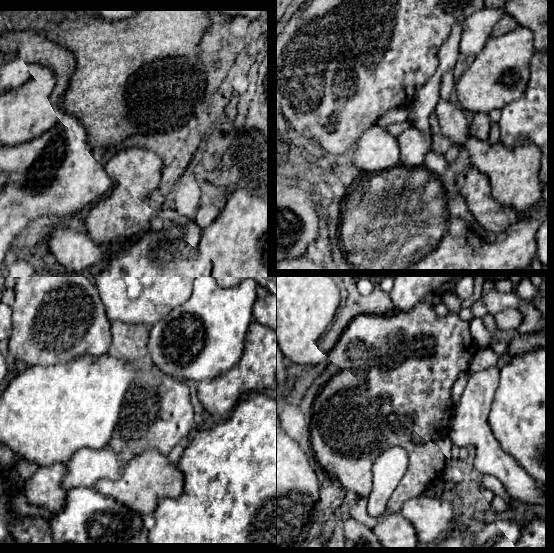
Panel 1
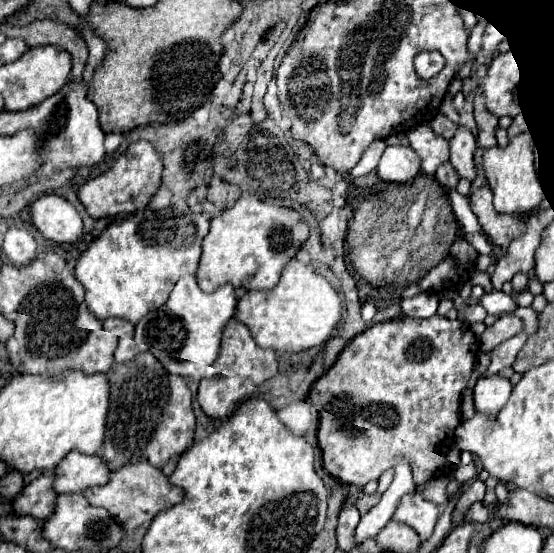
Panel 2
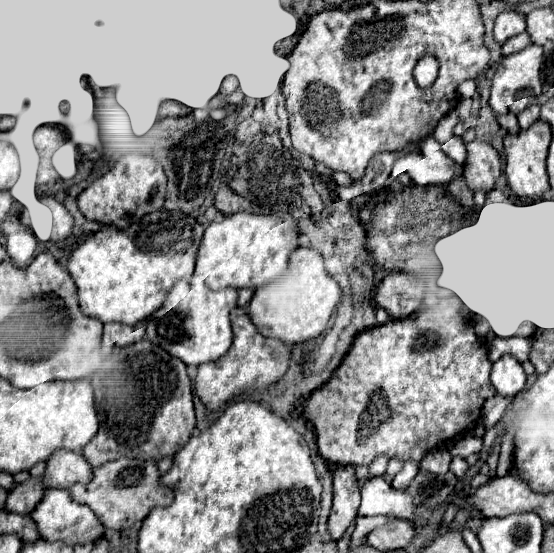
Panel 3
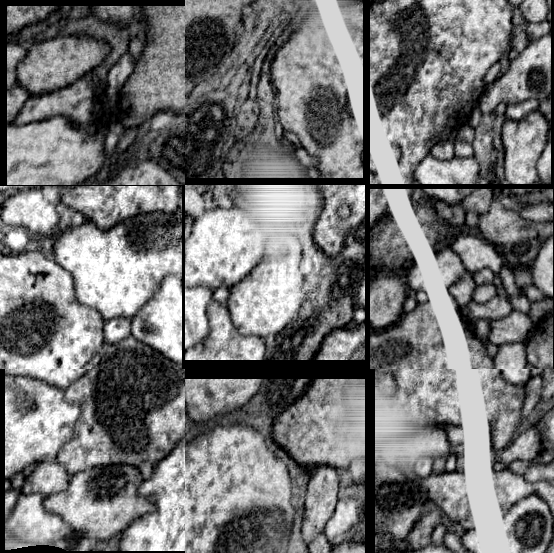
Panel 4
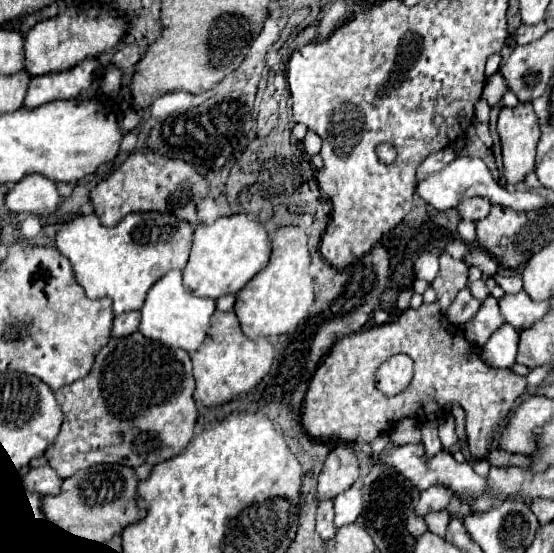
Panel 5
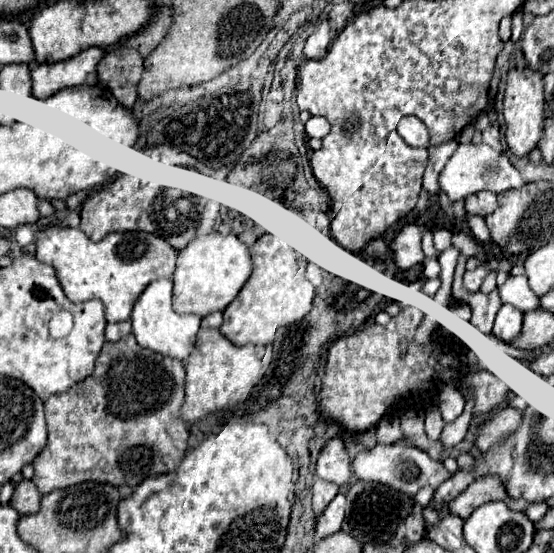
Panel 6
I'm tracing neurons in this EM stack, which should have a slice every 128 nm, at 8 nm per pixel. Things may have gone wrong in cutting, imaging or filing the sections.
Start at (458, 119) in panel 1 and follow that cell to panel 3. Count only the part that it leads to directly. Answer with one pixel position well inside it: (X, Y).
(482, 169)

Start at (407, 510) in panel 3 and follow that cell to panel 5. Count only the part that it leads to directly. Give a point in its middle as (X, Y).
(347, 508)

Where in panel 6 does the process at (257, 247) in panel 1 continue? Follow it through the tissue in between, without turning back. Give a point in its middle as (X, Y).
(211, 271)

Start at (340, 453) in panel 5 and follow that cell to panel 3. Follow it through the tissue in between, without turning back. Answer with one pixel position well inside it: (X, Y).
(347, 492)

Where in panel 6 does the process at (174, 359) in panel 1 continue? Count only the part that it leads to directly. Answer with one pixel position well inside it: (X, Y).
(156, 326)

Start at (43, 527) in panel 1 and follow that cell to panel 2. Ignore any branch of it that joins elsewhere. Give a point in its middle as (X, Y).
(28, 531)

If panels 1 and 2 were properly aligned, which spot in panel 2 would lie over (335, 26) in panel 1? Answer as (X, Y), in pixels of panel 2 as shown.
(341, 39)

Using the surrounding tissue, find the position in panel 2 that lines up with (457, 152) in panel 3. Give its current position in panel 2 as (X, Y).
(442, 154)

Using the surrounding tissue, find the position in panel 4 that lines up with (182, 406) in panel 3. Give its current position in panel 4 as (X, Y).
(174, 409)

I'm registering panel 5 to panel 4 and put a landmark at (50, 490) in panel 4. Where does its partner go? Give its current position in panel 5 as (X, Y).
(55, 489)

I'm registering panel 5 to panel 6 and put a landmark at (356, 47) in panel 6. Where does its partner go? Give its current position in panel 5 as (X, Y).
(356, 49)

